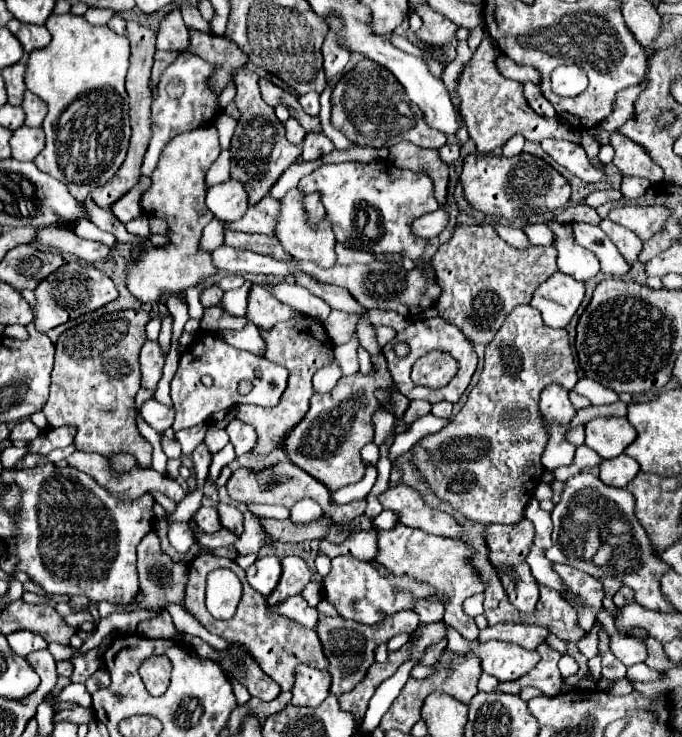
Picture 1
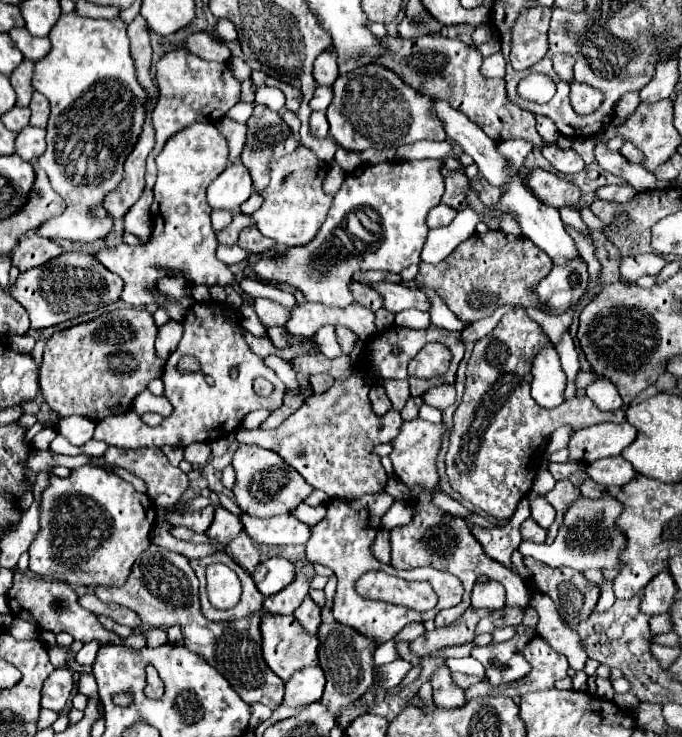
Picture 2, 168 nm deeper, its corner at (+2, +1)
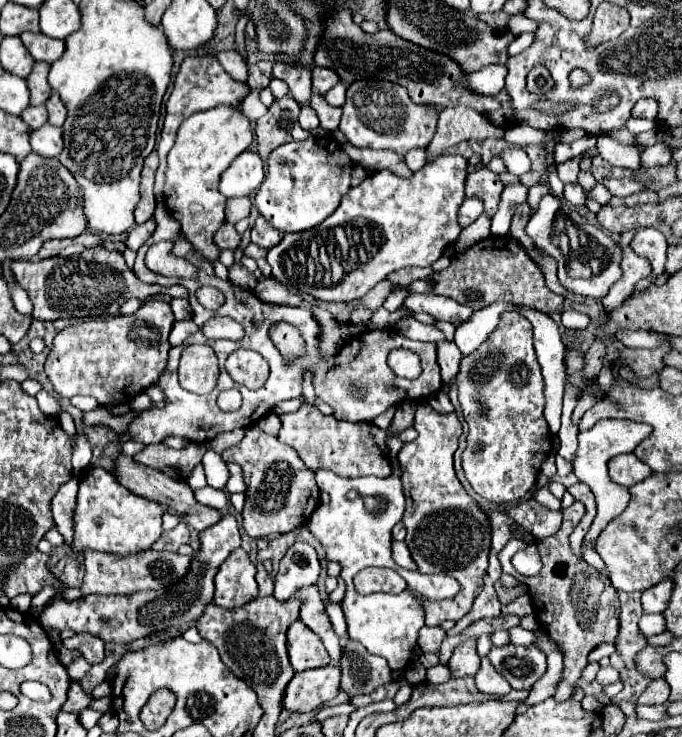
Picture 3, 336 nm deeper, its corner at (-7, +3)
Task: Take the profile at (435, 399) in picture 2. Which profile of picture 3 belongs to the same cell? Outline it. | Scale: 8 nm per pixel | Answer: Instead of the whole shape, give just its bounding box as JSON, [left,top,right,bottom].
[436,342,462,386]

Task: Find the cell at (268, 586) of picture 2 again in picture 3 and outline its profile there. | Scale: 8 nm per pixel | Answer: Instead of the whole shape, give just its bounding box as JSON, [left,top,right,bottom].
[274,540,320,600]

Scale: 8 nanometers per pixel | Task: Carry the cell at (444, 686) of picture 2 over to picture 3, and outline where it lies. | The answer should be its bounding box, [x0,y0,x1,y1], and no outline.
[448,638,480,678]

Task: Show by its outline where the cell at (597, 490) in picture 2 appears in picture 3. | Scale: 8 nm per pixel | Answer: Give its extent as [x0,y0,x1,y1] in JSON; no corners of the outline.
[572,420,652,546]

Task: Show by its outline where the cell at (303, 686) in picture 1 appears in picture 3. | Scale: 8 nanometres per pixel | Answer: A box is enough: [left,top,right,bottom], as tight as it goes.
[282,666,340,712]

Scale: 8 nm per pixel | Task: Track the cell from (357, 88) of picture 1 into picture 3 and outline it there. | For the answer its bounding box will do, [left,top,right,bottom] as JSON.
[340,80,438,154]

